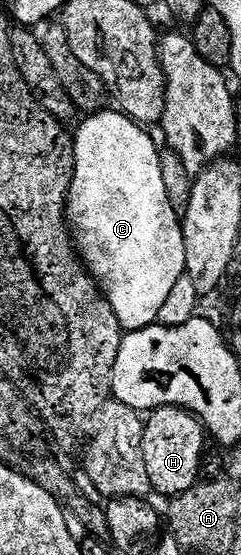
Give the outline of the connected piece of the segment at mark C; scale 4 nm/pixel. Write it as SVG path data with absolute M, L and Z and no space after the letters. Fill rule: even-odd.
M112 111L95 112L84 116L79 130L74 130L73 140L75 142L75 174L71 180L71 191L67 195L67 212L65 214L69 222L69 232L73 238L73 244L87 270L95 278L100 289L103 290L108 303L113 307L120 325L124 330L144 329L156 324L159 320L159 312L169 299L177 279L185 276L187 264L185 263L185 239L183 238L183 223L180 214L169 203L169 195L165 195L165 183L161 179L161 163L159 155L160 146L155 146L155 141L150 137L148 130L142 124L136 124L123 112Z

